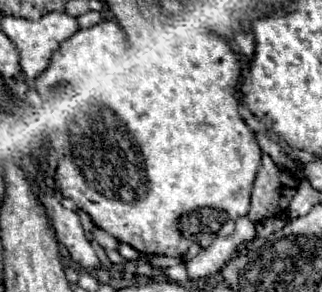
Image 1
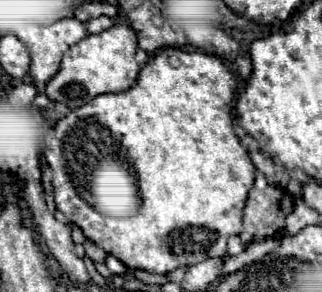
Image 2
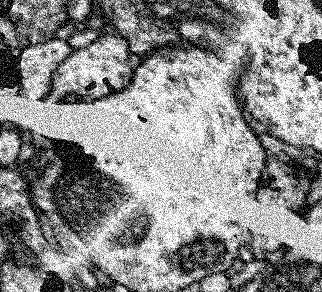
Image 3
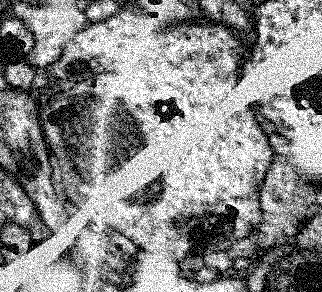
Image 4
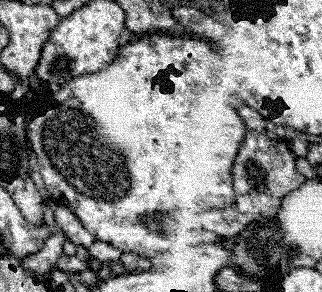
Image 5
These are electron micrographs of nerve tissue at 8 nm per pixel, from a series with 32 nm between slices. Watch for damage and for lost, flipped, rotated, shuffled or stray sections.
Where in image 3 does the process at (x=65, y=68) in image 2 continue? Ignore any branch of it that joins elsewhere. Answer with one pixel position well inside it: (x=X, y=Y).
(x=96, y=72)

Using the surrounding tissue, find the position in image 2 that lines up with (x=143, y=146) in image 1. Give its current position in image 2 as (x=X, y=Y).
(x=137, y=161)

